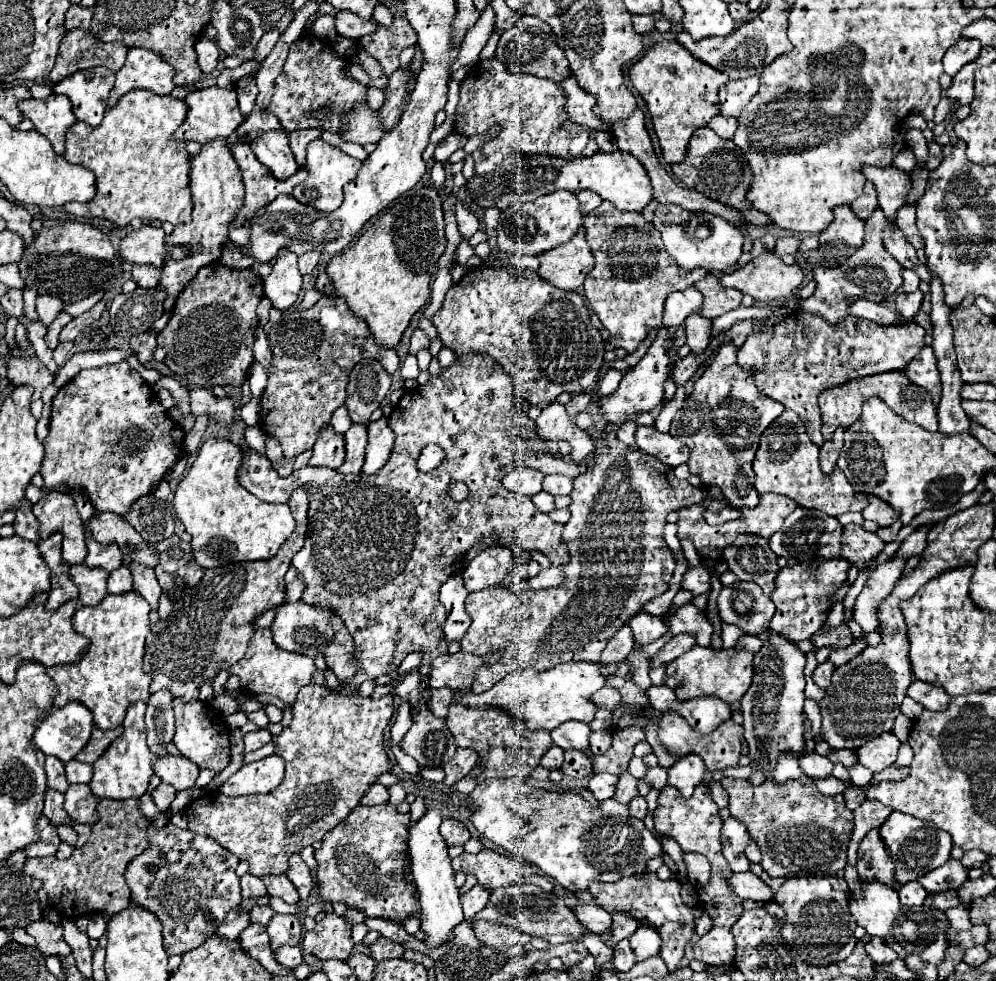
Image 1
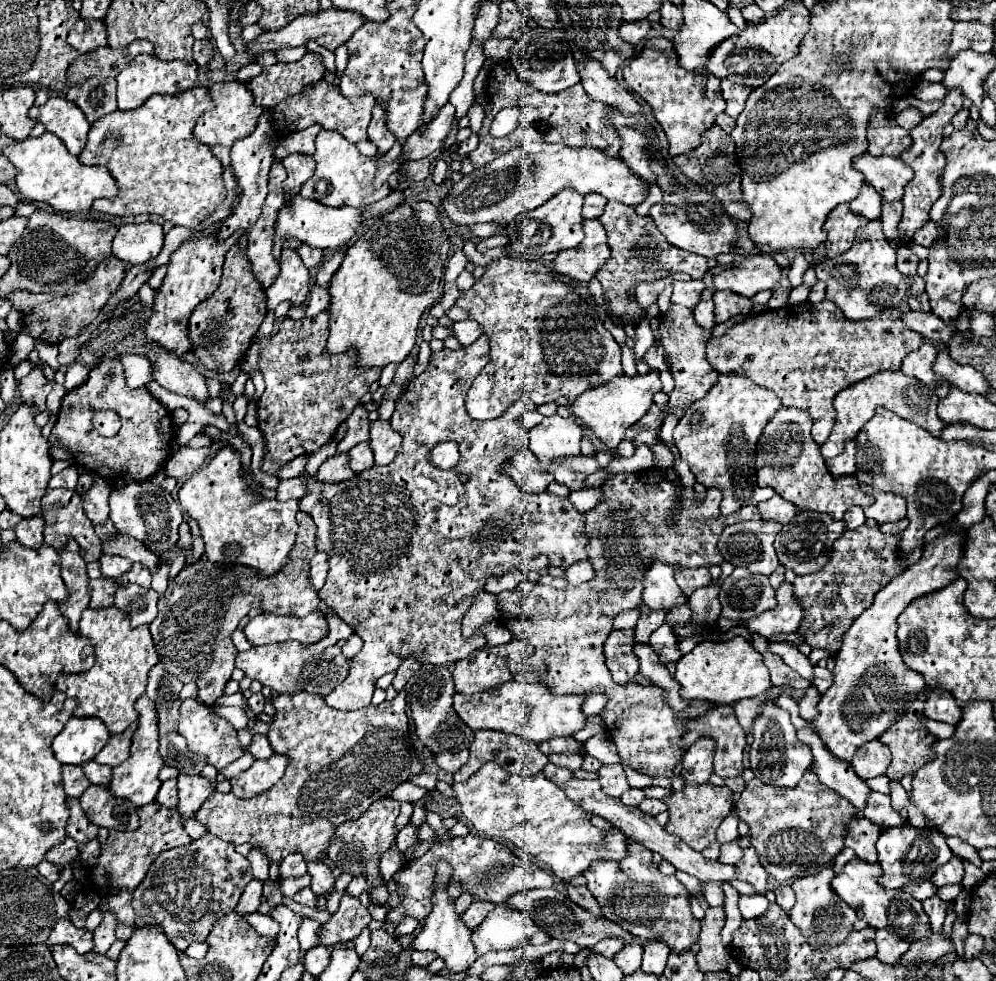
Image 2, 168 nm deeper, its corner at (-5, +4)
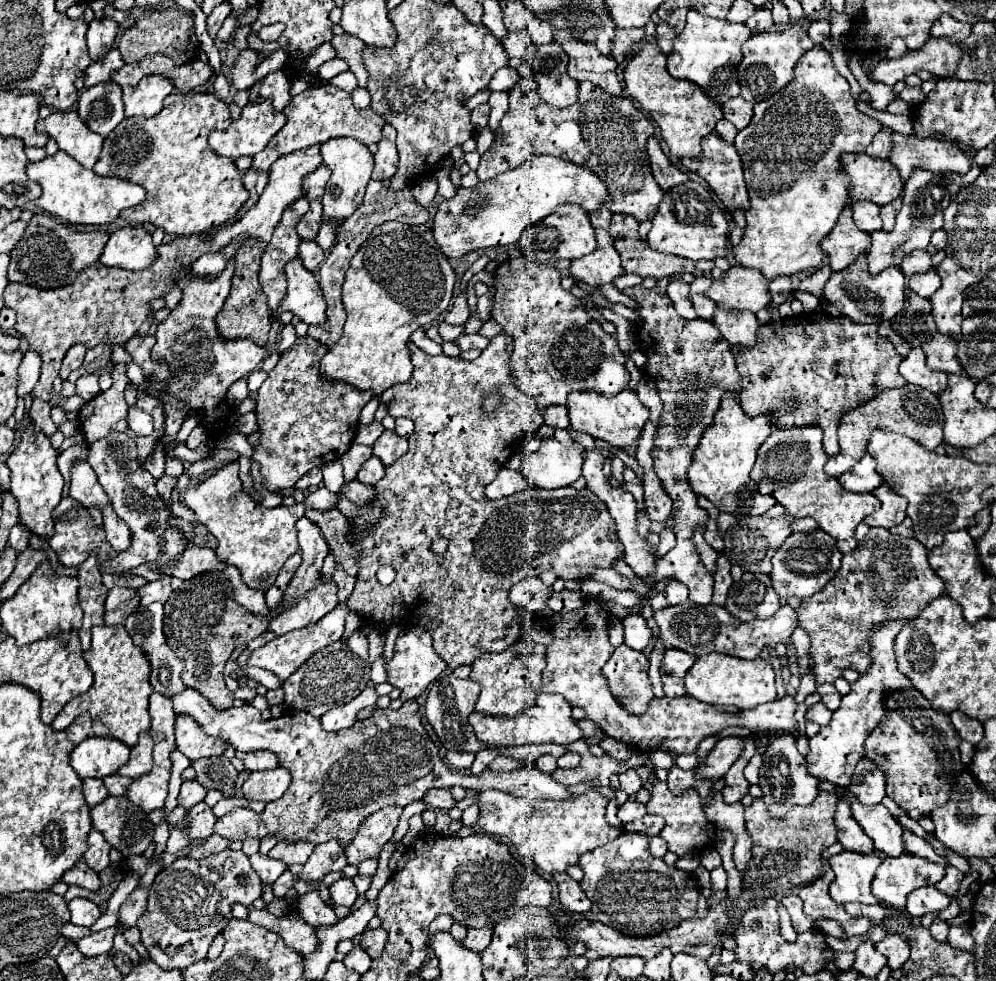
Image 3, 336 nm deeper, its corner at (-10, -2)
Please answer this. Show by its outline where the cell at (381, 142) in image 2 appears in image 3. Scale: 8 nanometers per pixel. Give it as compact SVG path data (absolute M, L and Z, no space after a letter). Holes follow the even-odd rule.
M386 123L384 129L382 129L382 139L378 143L378 153L374 155L374 173L372 173L372 179L378 179L378 181L386 181L386 179L392 179L396 169L398 169L398 153L396 153L396 145L394 145L394 139L396 139L396 133L394 129Z

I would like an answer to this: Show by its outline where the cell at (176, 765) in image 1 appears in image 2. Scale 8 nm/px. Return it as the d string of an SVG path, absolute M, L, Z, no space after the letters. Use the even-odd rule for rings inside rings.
M179 775L179 803L177 811L185 817L191 819L195 813L201 809L201 803L213 793L213 785L205 777L189 777L189 775Z

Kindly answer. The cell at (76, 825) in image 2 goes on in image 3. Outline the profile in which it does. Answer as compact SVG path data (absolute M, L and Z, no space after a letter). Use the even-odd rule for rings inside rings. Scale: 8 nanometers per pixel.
M92 829L88 835L88 851L84 853L86 863L100 873L108 865L108 851L110 851L110 845L102 837L102 833L98 833L98 829Z

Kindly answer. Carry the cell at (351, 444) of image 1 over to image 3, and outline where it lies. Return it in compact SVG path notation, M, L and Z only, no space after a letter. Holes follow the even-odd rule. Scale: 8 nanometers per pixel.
M372 455L372 457L360 467L356 479L362 481L362 483L374 485L374 483L378 483L382 477L384 477L384 465L382 465L382 461L378 461L378 457Z

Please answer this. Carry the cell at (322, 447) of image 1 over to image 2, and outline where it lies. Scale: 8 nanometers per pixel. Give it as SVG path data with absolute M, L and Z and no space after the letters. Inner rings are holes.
M341 453L341 455L329 457L329 459L321 465L317 479L323 481L323 483L337 483L337 481L353 479L353 471L351 471L351 467L349 467L349 455L347 455L347 453Z

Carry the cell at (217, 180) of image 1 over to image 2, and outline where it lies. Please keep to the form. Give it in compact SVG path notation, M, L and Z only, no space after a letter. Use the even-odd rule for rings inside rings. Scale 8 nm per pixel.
M239 231L221 243L215 241L215 235L209 235L203 239L185 241L185 245L181 245L171 255L165 283L157 291L153 315L149 317L147 327L145 327L145 335L149 341L175 353L177 357L185 357L187 353L191 353L193 343L189 341L189 315L193 313L197 303L201 303L203 299L213 295L215 289L219 287L225 253L229 251L229 247L233 243L237 243L237 239L239 239Z

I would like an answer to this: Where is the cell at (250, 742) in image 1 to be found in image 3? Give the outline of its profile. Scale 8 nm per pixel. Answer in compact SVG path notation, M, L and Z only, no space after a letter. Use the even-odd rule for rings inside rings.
M236 751L236 757L244 763L250 771L262 771L262 769L274 769L278 767L278 759L270 751Z

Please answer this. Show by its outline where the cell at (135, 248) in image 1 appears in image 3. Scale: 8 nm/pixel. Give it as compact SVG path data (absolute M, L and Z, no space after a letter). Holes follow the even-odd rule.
M122 227L114 231L102 251L100 263L120 269L148 269L158 257L158 249L152 243L152 235L142 227Z

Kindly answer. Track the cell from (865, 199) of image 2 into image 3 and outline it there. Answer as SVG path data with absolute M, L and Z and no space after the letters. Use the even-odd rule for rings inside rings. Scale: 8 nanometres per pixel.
M856 201L852 211L854 211L854 223L858 225L858 229L868 233L882 229L880 207L874 205L872 201Z

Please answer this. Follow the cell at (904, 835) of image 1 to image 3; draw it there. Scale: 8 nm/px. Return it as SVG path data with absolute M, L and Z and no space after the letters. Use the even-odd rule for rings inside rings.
M902 853L898 857L884 857L872 881L872 893L894 911L906 905L910 891L942 881L946 867L932 863L914 853Z

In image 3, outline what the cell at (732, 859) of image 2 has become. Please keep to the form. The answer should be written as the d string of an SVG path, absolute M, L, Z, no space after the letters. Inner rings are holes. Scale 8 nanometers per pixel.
M718 867L718 869L710 871L710 875L712 875L712 889L714 889L714 891L722 891L722 889L726 889L728 875L726 875L724 867Z

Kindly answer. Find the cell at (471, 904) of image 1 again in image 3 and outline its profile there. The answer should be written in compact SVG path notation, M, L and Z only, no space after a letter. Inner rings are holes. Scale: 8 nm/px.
M468 929L468 935L464 939L464 945L468 949L474 949L478 953L482 953L486 949L486 945L490 945L490 937L492 937L492 929Z

